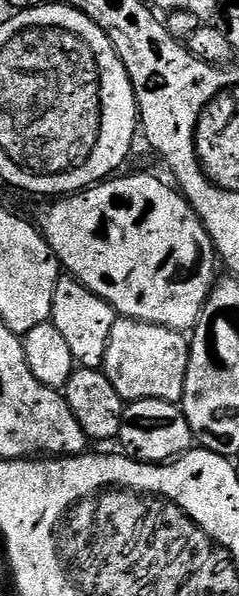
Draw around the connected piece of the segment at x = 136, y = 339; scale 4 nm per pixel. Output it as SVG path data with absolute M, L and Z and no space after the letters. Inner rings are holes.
M118 316L111 327L103 371L127 403L147 399L177 403L185 396L190 344L190 338L180 329Z

